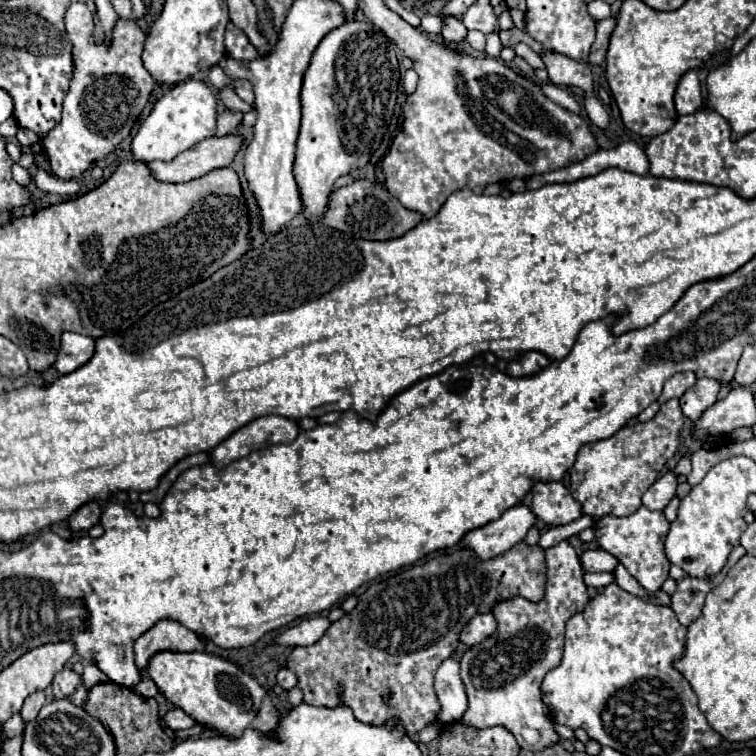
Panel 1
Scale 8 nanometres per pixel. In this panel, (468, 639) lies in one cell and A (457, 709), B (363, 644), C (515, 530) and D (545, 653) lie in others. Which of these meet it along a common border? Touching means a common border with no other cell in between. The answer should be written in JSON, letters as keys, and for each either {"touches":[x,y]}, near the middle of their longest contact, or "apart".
{"A":"apart","B":{"touches":[470,621]},"C":"apart","D":{"touches":[492,634]}}

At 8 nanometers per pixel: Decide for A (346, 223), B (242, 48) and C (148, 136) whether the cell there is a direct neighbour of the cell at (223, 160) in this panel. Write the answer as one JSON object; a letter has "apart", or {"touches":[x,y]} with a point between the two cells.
{"A":"apart","B":"apart","C":{"touches":[181,151]}}

